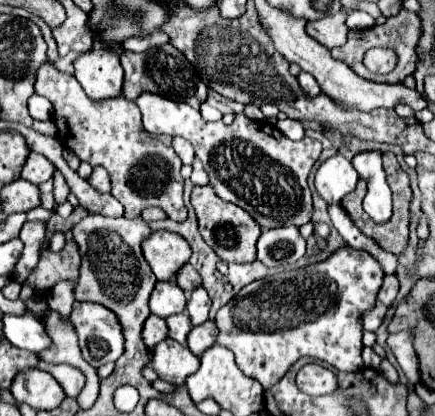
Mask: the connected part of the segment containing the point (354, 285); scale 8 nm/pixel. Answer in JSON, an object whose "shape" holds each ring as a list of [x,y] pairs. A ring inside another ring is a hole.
{"shape":[[[342,246],[324,262],[280,272],[244,286],[240,294],[236,294],[236,298],[232,298],[216,314],[220,330],[218,342],[234,352],[238,368],[246,376],[258,380],[264,390],[270,390],[302,356],[324,360],[342,372],[362,370],[362,314],[376,306],[382,280],[384,270],[374,256],[370,256],[366,250]]]}

